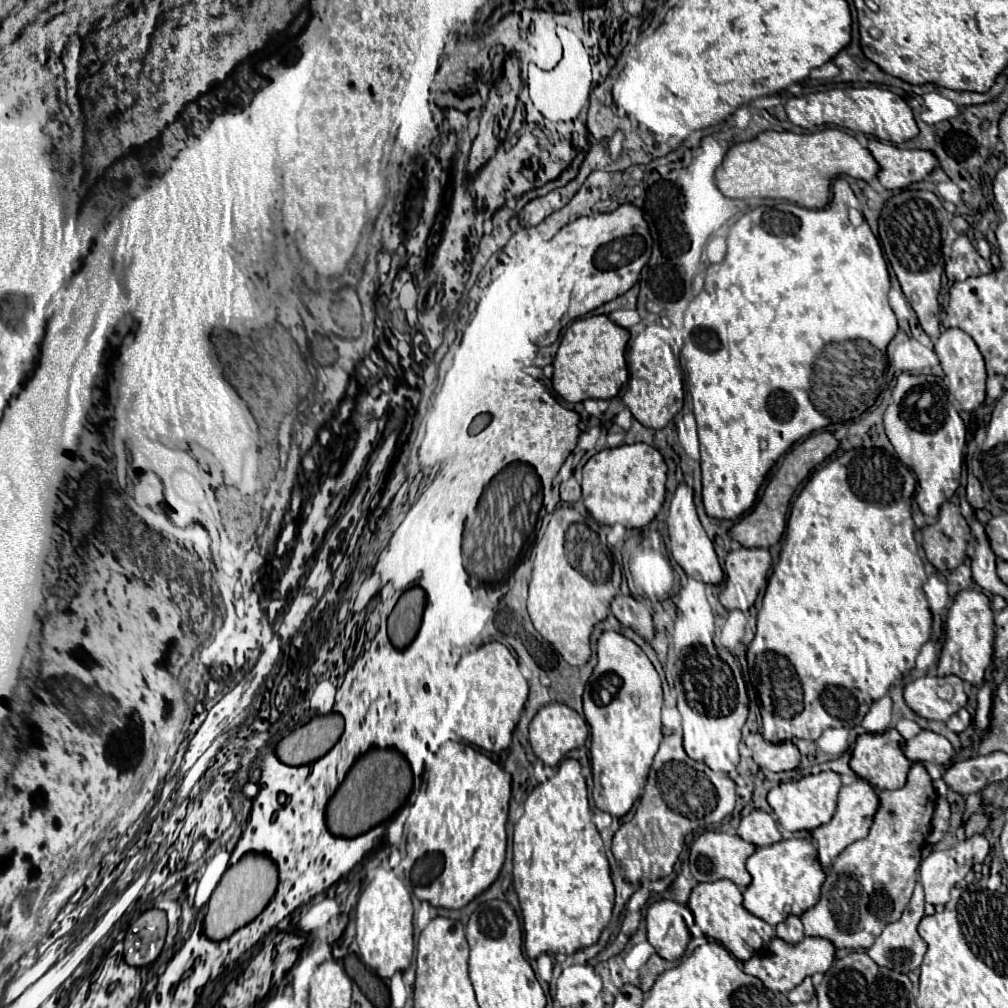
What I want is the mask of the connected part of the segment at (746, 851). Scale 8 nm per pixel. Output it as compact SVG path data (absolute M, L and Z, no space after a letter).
M706 831L702 833L690 847L690 873L696 881L718 881L730 879L738 887L746 889L752 881L750 873L746 871L746 859L756 851L756 847L738 835L728 835L720 831Z

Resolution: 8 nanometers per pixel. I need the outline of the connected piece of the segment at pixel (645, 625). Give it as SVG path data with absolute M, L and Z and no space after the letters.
M618 595L612 599L612 615L632 631L636 631L646 641L654 639L654 625L652 625L652 613L646 605L638 603L632 597Z

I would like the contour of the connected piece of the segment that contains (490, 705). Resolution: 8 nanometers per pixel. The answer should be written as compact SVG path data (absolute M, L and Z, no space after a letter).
M492 641L468 653L458 663L458 675L462 681L470 681L470 693L464 707L464 715L458 721L456 733L464 741L486 753L496 753L506 749L512 741L512 731L518 725L520 713L528 699L528 681L518 669L518 661L508 651L506 645Z

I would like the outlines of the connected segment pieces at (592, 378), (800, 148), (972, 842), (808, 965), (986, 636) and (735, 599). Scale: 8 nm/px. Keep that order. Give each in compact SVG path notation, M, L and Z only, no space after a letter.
M608 315L576 319L564 333L554 357L552 385L560 397L570 403L586 399L612 399L628 381L626 361L628 331L616 325Z
M824 129L810 135L796 135L796 133L776 133L776 131L764 131L756 139L734 145L724 163L716 171L716 183L718 189L732 199L748 199L748 197L768 197L768 199L786 199L792 203L798 203L808 209L822 209L828 203L830 193L830 181L839 176L850 176L854 179L862 179L866 183L872 183L878 175L880 165L872 157L872 153L862 147L854 135L842 131L842 129Z
M972 835L970 839L944 849L944 851L932 851L920 865L920 883L924 887L926 893L926 903L932 905L944 905L950 899L950 889L962 881L966 877L966 873L976 865L976 863L984 863L986 855L988 855L990 847L988 847L988 839L984 835Z
M776 937L770 943L770 953L754 955L750 961L744 963L744 971L748 975L762 979L762 983L766 983L766 987L770 987L770 991L788 993L796 985L800 985L804 977L814 975L814 973L826 973L834 961L834 955L836 955L834 943L824 937L804 937L804 941L800 941L798 945L782 943L782 939Z
M964 589L956 595L946 619L946 641L938 661L938 675L958 675L960 679L980 685L984 673L992 663L994 653L994 613L990 609L990 599L982 591Z
M740 547L730 551L724 561L726 583L720 593L720 603L730 611L748 611L754 605L760 587L766 587L770 565L772 557L768 549Z

